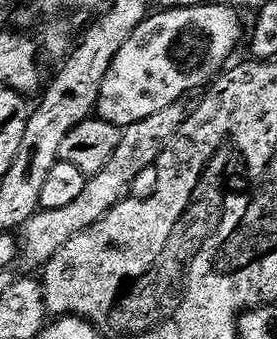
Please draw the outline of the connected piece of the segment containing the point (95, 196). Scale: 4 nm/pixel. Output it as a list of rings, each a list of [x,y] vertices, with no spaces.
[[[180,102],[173,106],[165,106],[165,110],[157,110],[157,114],[149,114],[149,118],[141,118],[141,122],[131,124],[129,127],[122,129],[123,137],[121,146],[117,146],[113,158],[109,158],[109,166],[101,170],[101,174],[90,177],[81,193],[81,198],[75,199],[69,206],[61,206],[61,210],[40,210],[35,212],[22,228],[17,232],[17,252],[20,257],[23,256],[31,264],[45,265],[81,230],[93,226],[113,206],[117,206],[122,200],[131,196],[131,187],[141,174],[141,170],[155,167],[159,155],[167,149],[168,142],[175,137],[175,133],[181,130],[181,126],[186,122],[189,115],[189,108],[186,103]]]

